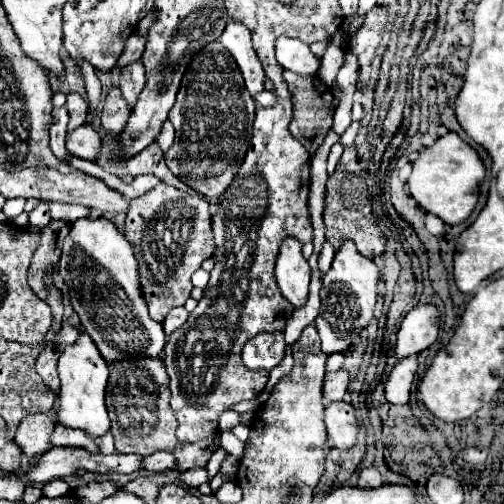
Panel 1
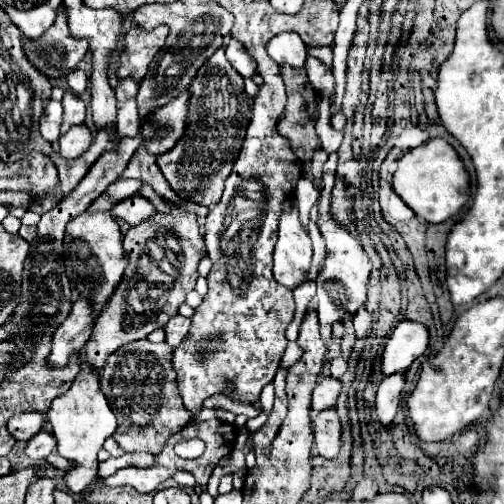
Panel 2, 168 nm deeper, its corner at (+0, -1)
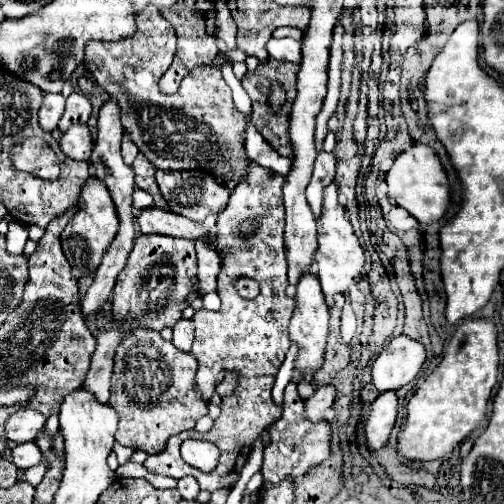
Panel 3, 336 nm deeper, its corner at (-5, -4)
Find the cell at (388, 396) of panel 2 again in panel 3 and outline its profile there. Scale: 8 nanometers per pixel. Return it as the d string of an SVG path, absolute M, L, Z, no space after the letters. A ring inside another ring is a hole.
M394 392L380 394L370 410L366 420L366 446L368 450L378 450L388 442L388 436L394 428L398 412L398 398Z

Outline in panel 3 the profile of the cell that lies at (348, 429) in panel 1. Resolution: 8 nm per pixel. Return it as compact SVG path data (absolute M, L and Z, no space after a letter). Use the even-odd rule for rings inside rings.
M290 382L284 390L284 414L278 422L270 426L270 446L264 450L264 464L262 464L262 476L264 482L278 484L284 478L296 480L298 476L306 474L308 468L318 466L330 456L330 424L328 422L308 422L302 416L304 410L297 385Z

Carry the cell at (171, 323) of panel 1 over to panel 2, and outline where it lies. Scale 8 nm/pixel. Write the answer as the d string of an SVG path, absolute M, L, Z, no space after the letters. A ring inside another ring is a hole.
M173 315L173 317L169 319L169 323L165 325L167 343L169 343L171 347L177 347L177 345L183 341L183 337L187 335L189 325L191 325L191 319L187 319L187 317L183 317L183 315Z

